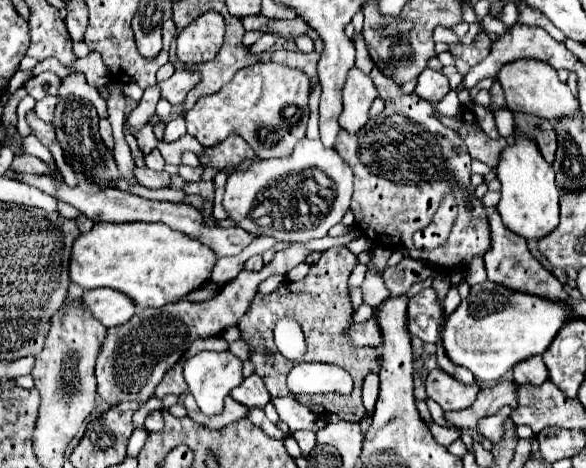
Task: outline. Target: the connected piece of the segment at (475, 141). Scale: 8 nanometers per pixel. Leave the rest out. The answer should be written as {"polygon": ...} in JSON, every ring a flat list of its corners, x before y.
{"polygon":[[463,108,457,116,441,116,439,118,447,128,455,130,461,140,467,144,469,148,469,154,481,162,485,162,487,166,495,168,497,166,497,160,499,160,499,152,503,150,503,146,507,144,503,138,499,140,491,140,483,130,481,126,477,124,477,118,475,114,469,110,469,108]]}

